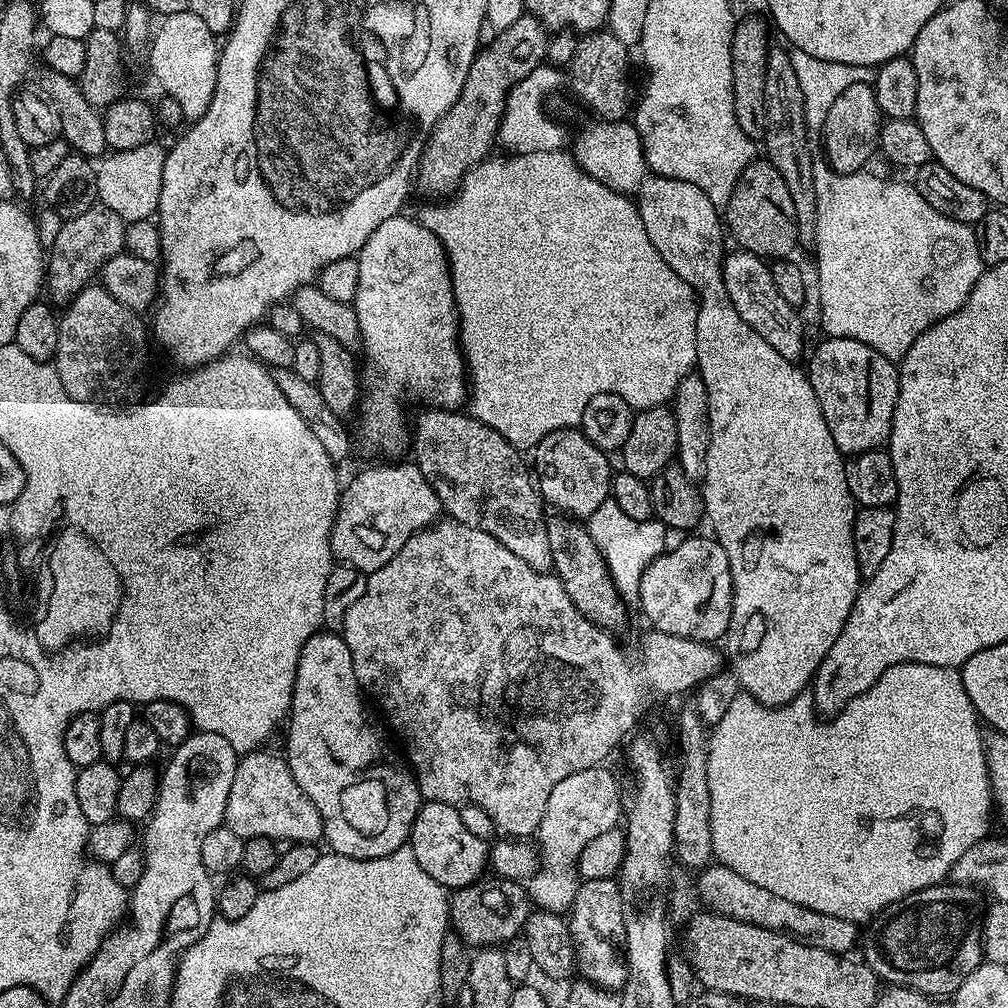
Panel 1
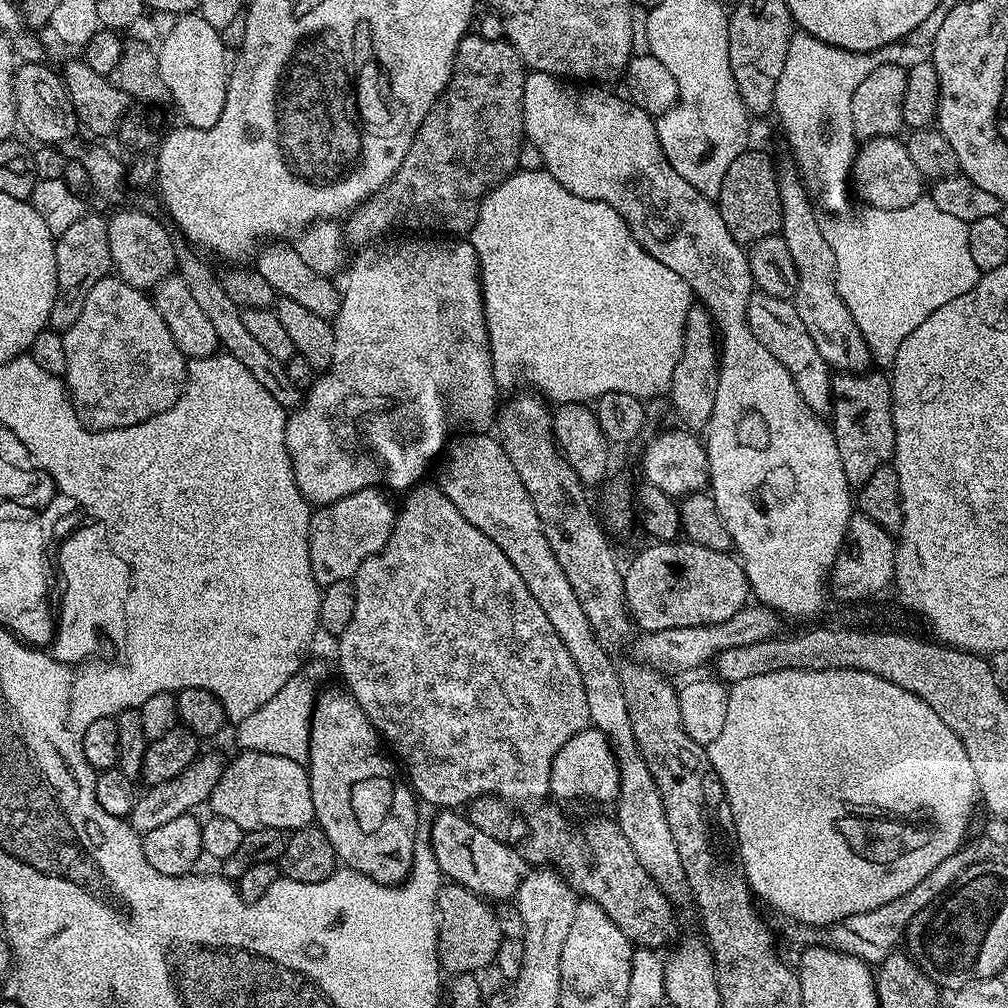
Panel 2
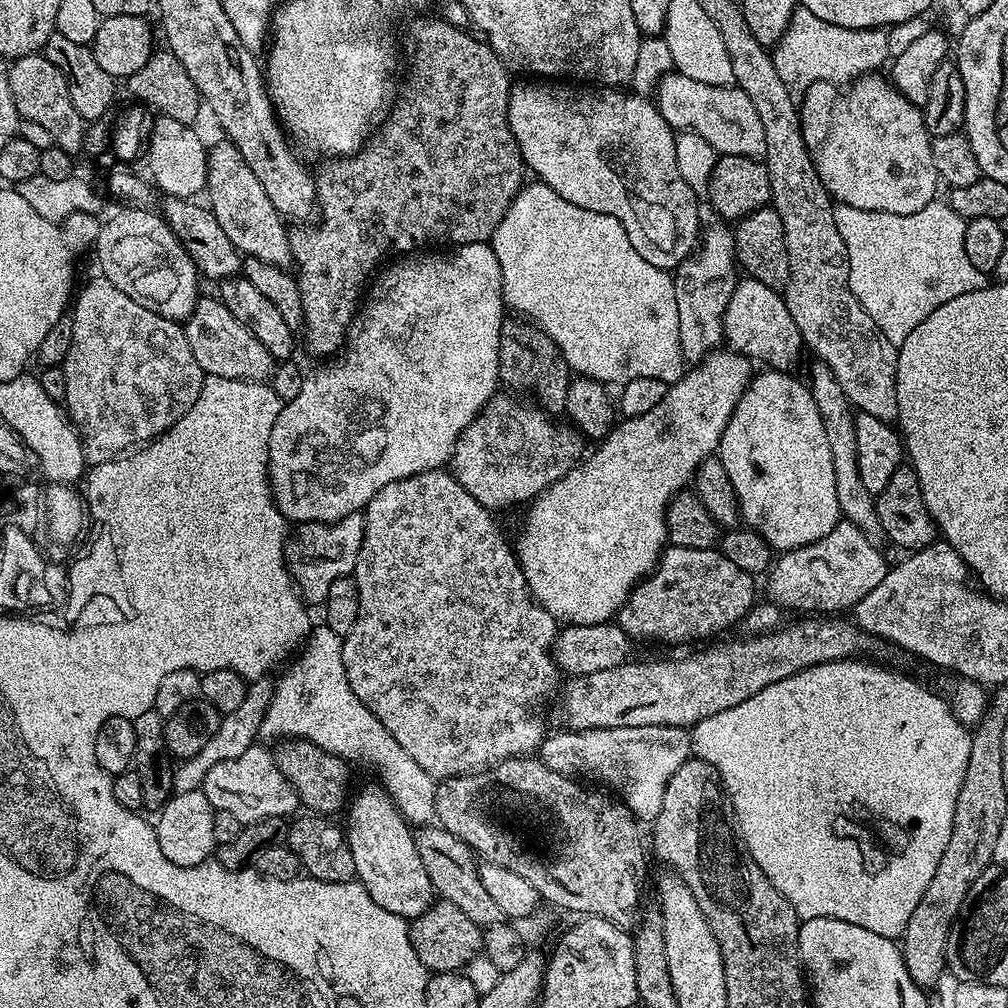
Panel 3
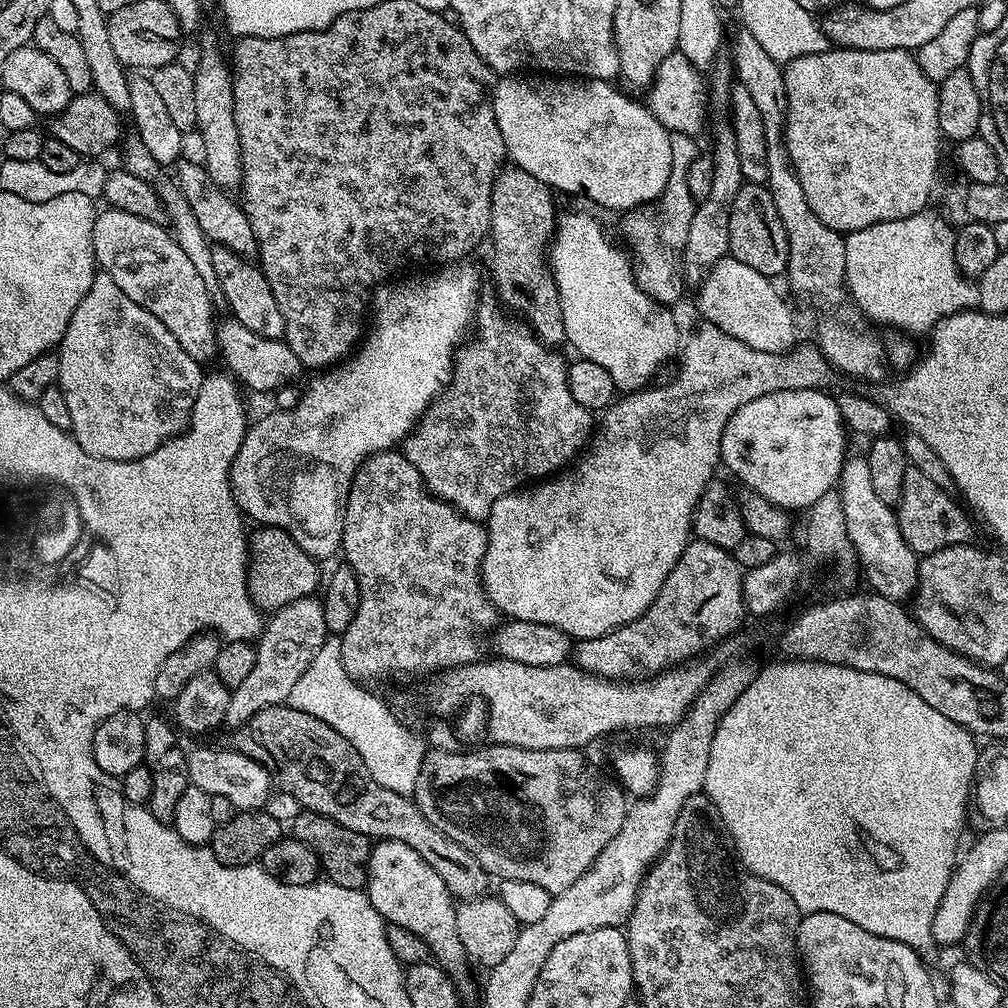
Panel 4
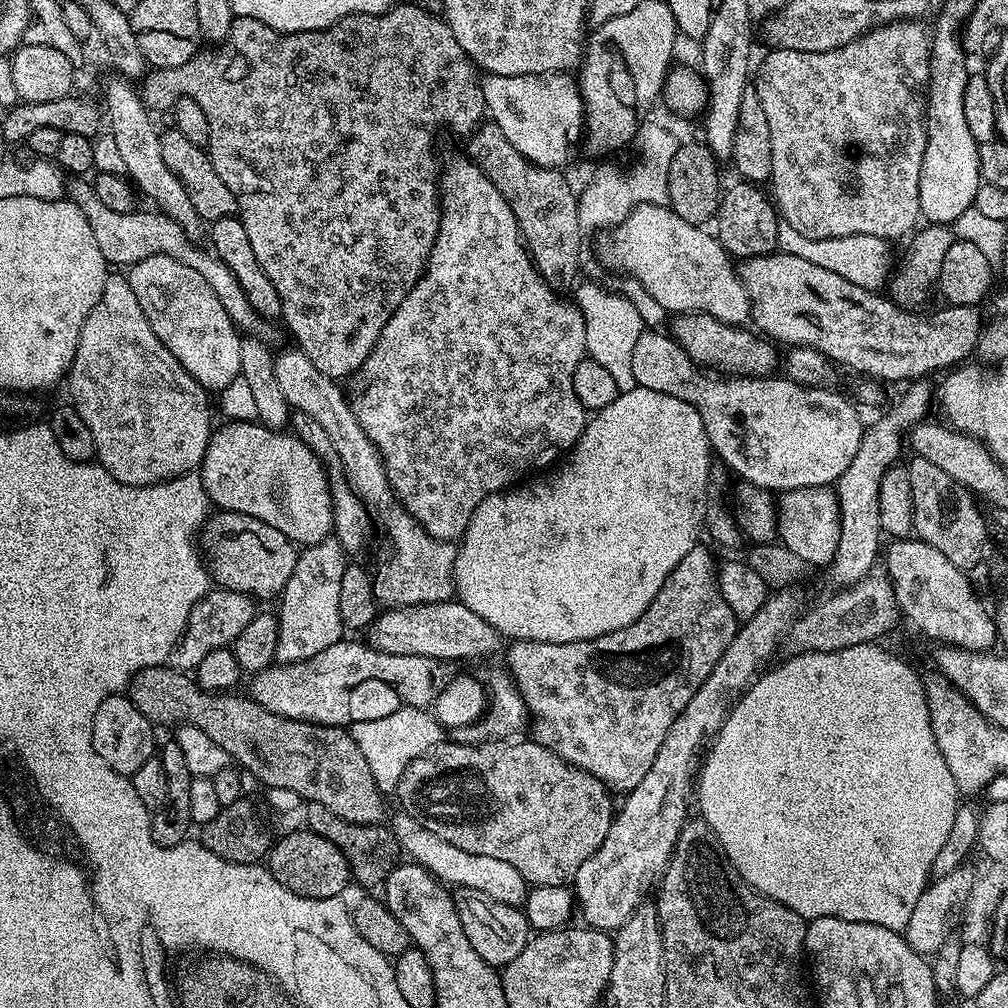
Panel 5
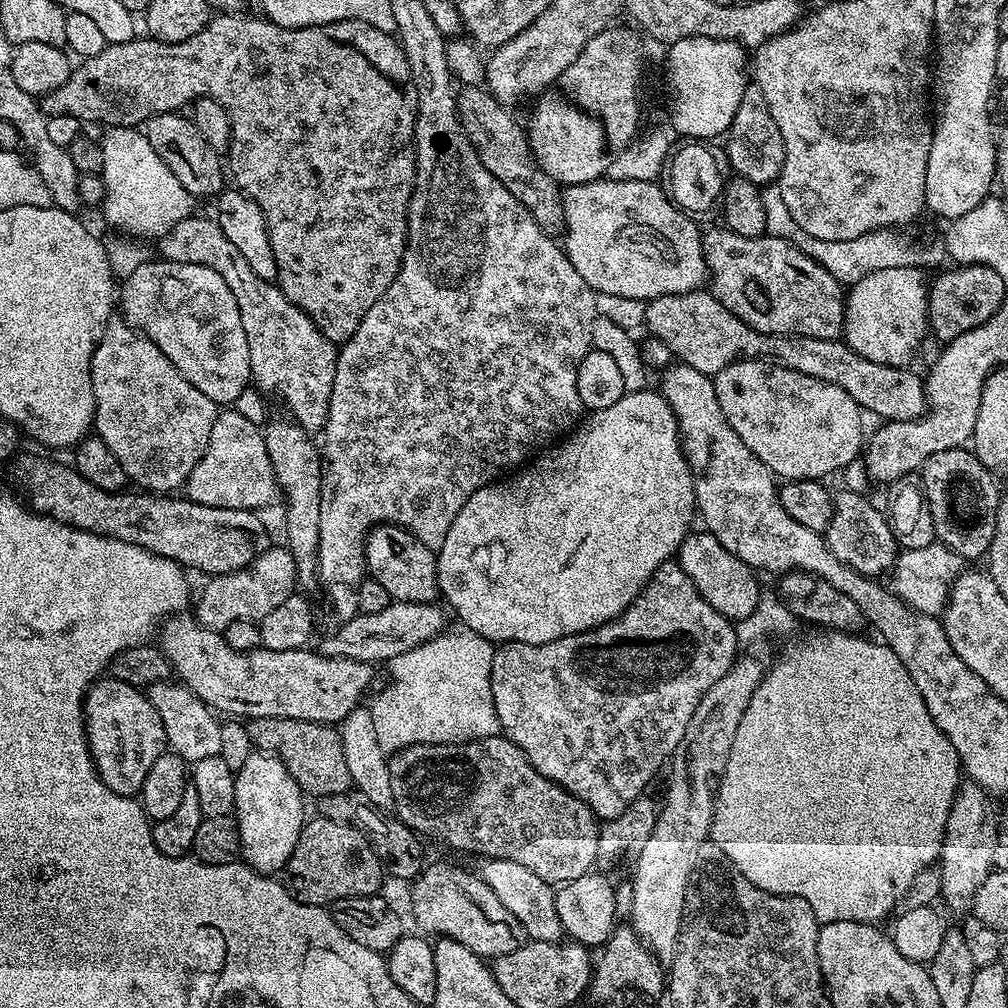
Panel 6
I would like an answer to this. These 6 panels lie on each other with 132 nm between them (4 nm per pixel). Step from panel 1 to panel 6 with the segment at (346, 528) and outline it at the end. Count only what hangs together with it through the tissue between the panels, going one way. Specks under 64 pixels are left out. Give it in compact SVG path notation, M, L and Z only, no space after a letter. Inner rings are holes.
M23 454L17 455L11 461L12 480L17 484L15 487L33 512L41 516L49 516L78 530L97 532L99 536L109 536L118 538L122 542L130 542L134 546L145 548L147 552L153 552L162 558L170 558L185 570L193 568L196 572L208 572L209 577L245 568L270 547L268 532L264 529L263 522L256 517L259 515L255 511L246 508L202 506L187 498L179 500L179 495L176 494L153 494L143 490L132 491L133 493L128 492L129 490L107 492L91 484L82 474L78 474L75 467L65 464L59 464L56 460L47 460L44 456L23 456Z

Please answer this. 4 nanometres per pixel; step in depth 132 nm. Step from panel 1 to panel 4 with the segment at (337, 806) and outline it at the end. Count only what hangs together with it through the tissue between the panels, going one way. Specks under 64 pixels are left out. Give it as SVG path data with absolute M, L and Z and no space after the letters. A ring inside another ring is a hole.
M375 841L368 859L366 891L374 910L378 910L384 921L402 926L426 942L431 959L440 965L442 971L453 978L467 974L470 961L462 946L462 938L458 938L457 901L450 894L446 882L442 882L426 862L422 862L422 854L410 850L406 842Z

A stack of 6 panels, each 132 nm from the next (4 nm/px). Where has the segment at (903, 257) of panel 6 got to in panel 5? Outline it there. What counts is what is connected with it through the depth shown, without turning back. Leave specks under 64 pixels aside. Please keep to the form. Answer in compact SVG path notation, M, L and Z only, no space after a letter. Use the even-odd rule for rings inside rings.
M781 222L778 226L778 245L783 251L806 258L806 262L814 262L814 266L822 266L822 270L830 270L830 274L839 274L841 278L846 278L846 282L854 282L854 286L862 286L868 292L883 289L889 283L888 267L892 264L888 257L890 244L874 234L811 240L798 234L794 226Z

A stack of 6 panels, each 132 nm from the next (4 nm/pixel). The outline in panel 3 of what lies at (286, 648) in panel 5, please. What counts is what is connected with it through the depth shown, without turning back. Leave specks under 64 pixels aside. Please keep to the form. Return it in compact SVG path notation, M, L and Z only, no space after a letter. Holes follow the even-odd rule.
M268 678L257 679L248 684L246 698L242 698L238 710L227 713L221 719L218 734L214 734L214 738L210 738L210 742L206 742L206 746L202 746L198 754L194 754L188 760L179 761L175 765L173 793L197 791L203 785L206 774L210 774L210 770L218 766L218 762L230 762L230 758L239 758L245 750L254 747L260 734L262 718L266 718L266 710L270 706L273 687L273 681Z

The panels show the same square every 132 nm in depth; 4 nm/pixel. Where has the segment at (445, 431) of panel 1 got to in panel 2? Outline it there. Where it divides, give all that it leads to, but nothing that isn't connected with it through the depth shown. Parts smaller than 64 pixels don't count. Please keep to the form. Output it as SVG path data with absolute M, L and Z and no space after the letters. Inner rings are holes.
M463 434L451 441L443 453L440 464L440 480L438 487L458 506L462 518L470 522L470 526L478 526L486 538L501 548L510 558L514 570L522 574L522 582L534 594L534 602L546 610L546 618L550 626L562 638L566 650L570 650L570 658L574 658L574 664L578 666L578 672L582 674L582 686L586 686L586 702L588 703L589 721L608 736L608 740L616 755L616 761L620 765L620 795L614 801L616 813L614 819L616 825L626 834L626 842L630 842L630 850L634 850L634 858L646 870L646 874L662 889L669 898L676 898L680 891L685 891L686 881L684 868L678 858L678 845L674 843L674 834L670 834L670 822L666 822L666 810L662 806L662 794L658 794L658 786L654 782L651 770L648 769L648 761L640 747L636 745L634 730L630 726L630 710L626 706L626 694L622 690L620 681L620 668L607 656L605 645L597 640L594 630L590 626L590 618L582 611L582 602L578 602L578 594L570 586L570 578L566 578L566 570L558 566L558 558L554 558L554 550L550 550L550 542L546 542L546 534L538 522L538 510L534 510L534 502L530 502L530 494L518 474L514 470L514 462L510 462L510 454L506 454L503 443L492 434Z

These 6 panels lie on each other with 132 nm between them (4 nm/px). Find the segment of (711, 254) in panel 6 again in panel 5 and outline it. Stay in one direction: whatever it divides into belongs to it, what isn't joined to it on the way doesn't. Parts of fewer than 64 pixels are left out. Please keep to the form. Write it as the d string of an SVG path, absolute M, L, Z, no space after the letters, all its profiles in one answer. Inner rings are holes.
M783 250L772 252L769 256L747 257L739 265L738 271L742 286L750 298L751 323L756 323L755 327L767 339L780 346L813 348L827 356L833 365L845 364L850 371L861 372L861 377L877 382L911 382L927 377L927 372L938 372L942 368L948 370L967 361L975 353L980 330L986 323L985 317L980 317L981 309L970 304L944 306L941 312L932 310L927 315L907 312L887 295L854 286L854 282L846 282L846 278L841 278L839 274L830 274L830 270L822 270L822 266L814 266L814 262L806 262L806 258Z

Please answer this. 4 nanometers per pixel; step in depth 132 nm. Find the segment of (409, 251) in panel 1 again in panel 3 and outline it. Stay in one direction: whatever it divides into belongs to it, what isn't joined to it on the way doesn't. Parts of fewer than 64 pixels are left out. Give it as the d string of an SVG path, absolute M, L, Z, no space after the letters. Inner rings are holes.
M491 243L461 244L451 250L424 250L419 254L405 255L396 262L393 268L385 267L371 281L366 292L366 303L352 320L348 339L342 351L335 358L329 359L325 363L328 364L325 368L316 368L305 375L298 398L287 401L281 407L274 422L274 430L270 430L268 484L272 487L272 496L276 500L278 510L289 522L295 522L297 525L333 524L335 520L341 520L363 510L370 502L370 498L374 498L374 494L382 490L382 486L390 486L390 482L398 482L414 474L443 469L451 461L452 453L456 451L456 443L462 430L473 424L478 413L492 401L493 396L497 395L498 385L501 383L498 346L500 333L506 328L506 323L504 324L506 305L502 290L502 266L498 266L498 258Z

